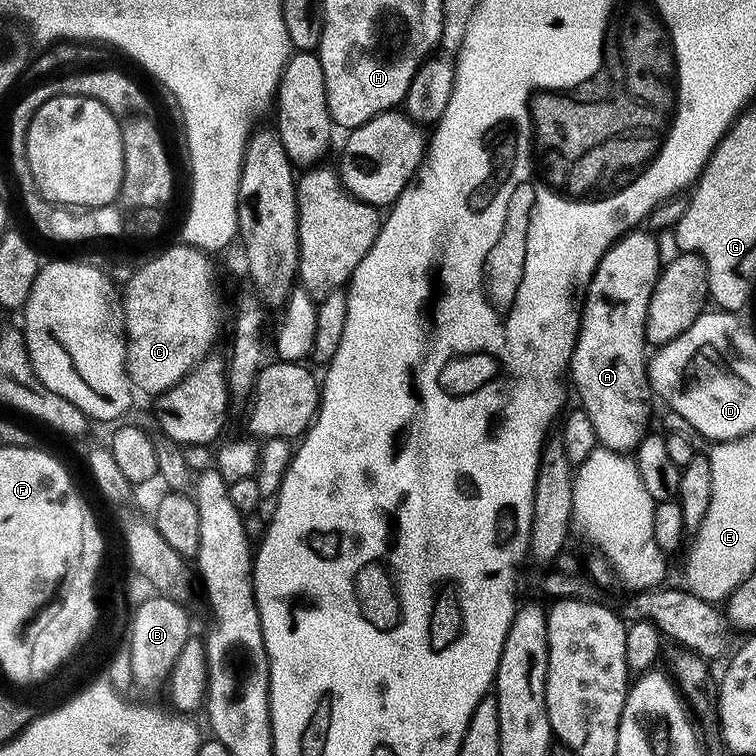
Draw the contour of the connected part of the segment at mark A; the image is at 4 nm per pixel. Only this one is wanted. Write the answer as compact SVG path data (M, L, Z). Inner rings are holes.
M633 230L621 235L600 259L600 265L596 267L582 300L580 335L576 338L576 350L571 362L574 388L580 391L579 403L586 414L590 414L590 422L594 422L597 441L611 452L625 454L636 449L649 431L648 419L652 416L652 404L648 399L654 396L650 387L650 352L646 347L646 333L648 307L652 291L656 288L656 279L660 276L662 259L655 238L644 231Z

